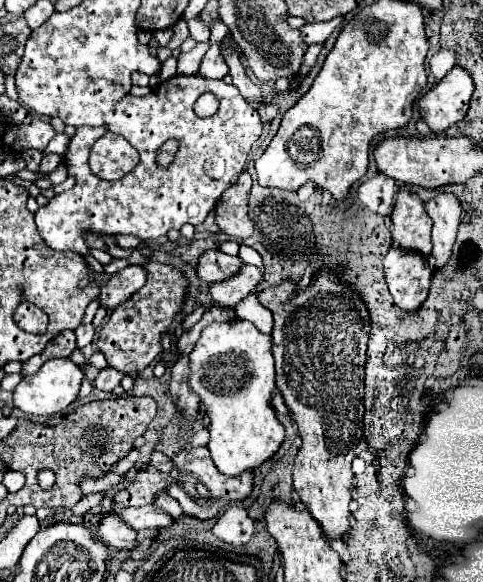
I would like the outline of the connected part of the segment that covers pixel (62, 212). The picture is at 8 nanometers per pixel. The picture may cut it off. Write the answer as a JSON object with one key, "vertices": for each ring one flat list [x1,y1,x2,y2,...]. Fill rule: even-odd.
{"vertices":[[198,72,192,76,180,76,176,74,174,78,170,78,168,82,158,84,150,94,146,96,124,96,120,100,120,114,116,118,114,124,108,126,100,126,100,128,76,128,76,134,70,138,70,144,64,152,64,164,68,170,68,176,72,176,76,180,72,190,66,190,58,196,54,196,48,206,40,208,36,212,36,226,40,236,44,238,44,242,60,252,72,250,76,254,86,256,88,254,88,246,84,242,84,232,92,232,92,234,132,234,138,236,140,240,154,240,164,236,168,230,176,228,180,230,184,224,200,224,204,222,204,218,208,216,208,212,214,208,214,204,218,202,218,198,222,196,222,192,232,186,240,172,244,170,248,152,252,148,252,144,258,140,258,136,262,134,262,122,260,122,260,114,258,110,250,108,246,104,246,100,242,98,240,90,234,84,226,84,224,80,212,80,212,78,204,78],[204,92,212,92,218,100,220,100,220,108,214,116,210,118,198,118,194,114,194,102,200,94],[106,132,114,132,124,136,140,154,140,162,138,166,128,172,122,180,102,180,98,176,92,174,90,166,88,166,88,154,92,144,104,136],[166,140,178,140,180,142,180,150,174,158,174,162,168,168,162,168,156,162,156,154,160,150,160,146]]}

